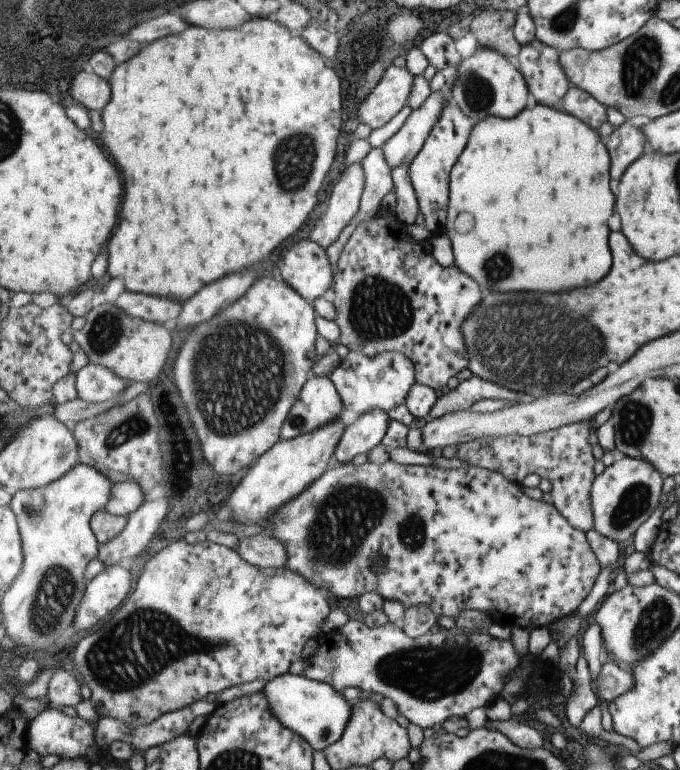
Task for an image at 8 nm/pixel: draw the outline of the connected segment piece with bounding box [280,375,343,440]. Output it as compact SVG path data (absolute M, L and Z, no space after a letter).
M309 375L280 426L280 440L289 440L330 423L341 414L342 400L327 376Z

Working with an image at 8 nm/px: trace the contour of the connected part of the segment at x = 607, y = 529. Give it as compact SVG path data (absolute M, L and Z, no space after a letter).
M623 454L617 455L613 463L593 479L589 491L592 529L618 544L623 544L625 538L632 538L637 526L645 522L658 506L662 479L663 476L651 463Z

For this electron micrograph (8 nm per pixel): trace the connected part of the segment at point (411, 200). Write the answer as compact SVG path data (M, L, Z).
M399 164L397 168L390 171L390 175L395 197L394 217L406 226L412 226L418 212L418 204L407 176L408 165Z

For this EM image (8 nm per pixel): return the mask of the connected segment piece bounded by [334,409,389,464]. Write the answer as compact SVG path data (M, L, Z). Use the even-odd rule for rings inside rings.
M371 409L348 424L334 450L335 460L350 463L353 456L368 453L380 444L389 418L385 411Z

